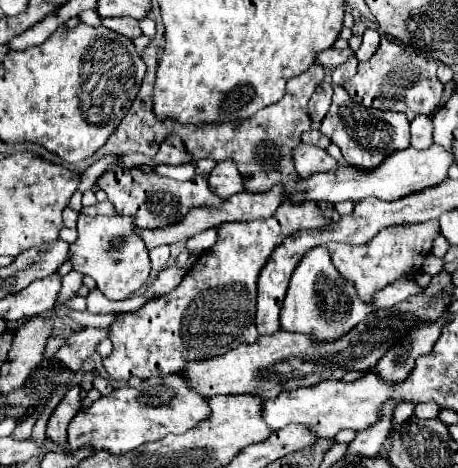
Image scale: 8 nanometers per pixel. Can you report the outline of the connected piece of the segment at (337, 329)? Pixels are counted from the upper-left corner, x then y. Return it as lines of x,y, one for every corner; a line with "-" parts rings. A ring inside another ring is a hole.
313,247
307,251
307,255
303,255
297,269
293,271
281,307
281,327
285,331
303,331
307,335
315,335
315,339
335,339
351,331
351,327
363,321
371,311
379,307
393,307
405,301
409,295
417,295
419,291
421,287
411,277
399,277
389,283
379,295
375,295
373,303
367,305
359,299
359,295
355,295
355,287
351,287
351,283
345,281
339,271
335,271
327,247

